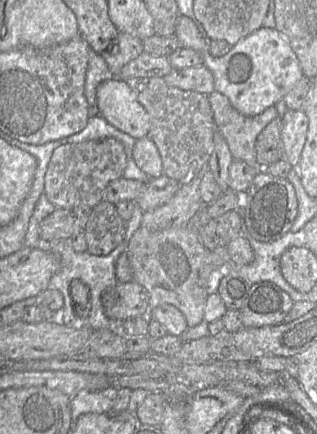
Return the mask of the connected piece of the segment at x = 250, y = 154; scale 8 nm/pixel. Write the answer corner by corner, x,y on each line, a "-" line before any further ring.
213,91
209,95
209,102
217,130
224,136
233,158
258,168
256,139
261,131
278,117
275,105
258,115
245,116
238,112
229,99
220,92

